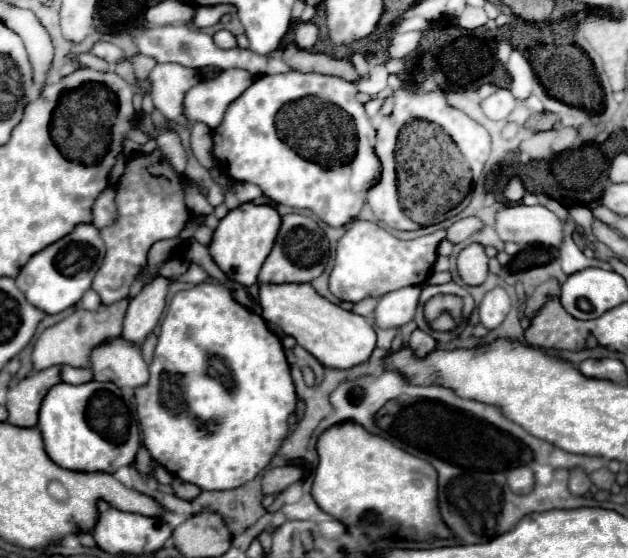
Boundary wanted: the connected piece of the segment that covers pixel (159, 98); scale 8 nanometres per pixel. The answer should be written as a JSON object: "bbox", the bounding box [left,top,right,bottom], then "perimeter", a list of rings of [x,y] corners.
{"bbox":[148,64,200,126],"perimeter":[[[156,64],[148,74],[148,82],[154,106],[168,120],[190,126],[184,116],[184,92],[200,82],[200,72],[180,64]]]}

